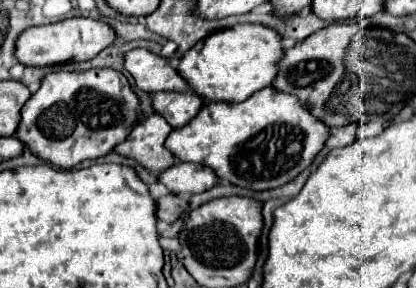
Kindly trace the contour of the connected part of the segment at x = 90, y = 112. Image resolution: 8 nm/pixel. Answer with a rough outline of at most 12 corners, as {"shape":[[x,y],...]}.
{"shape":[[52,71],[16,137],[72,169],[142,121],[120,71]]}

